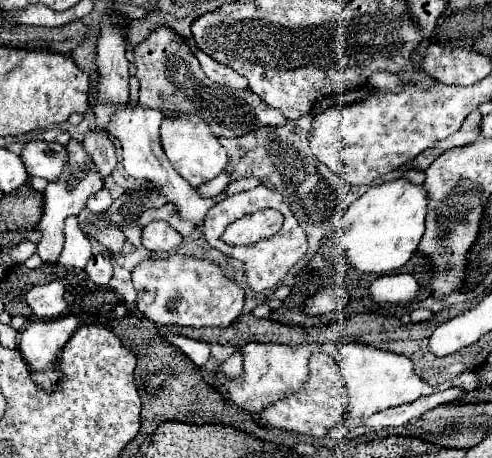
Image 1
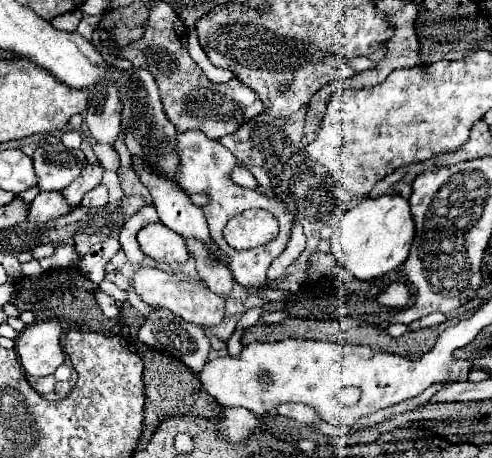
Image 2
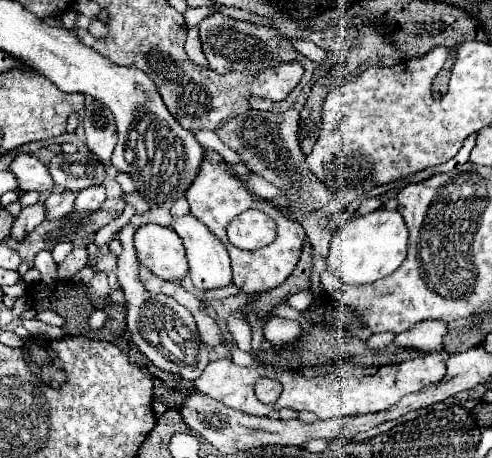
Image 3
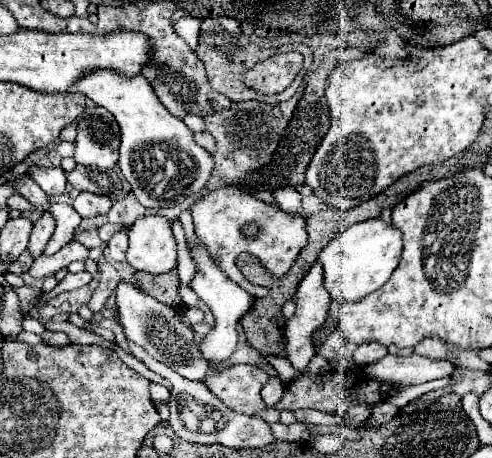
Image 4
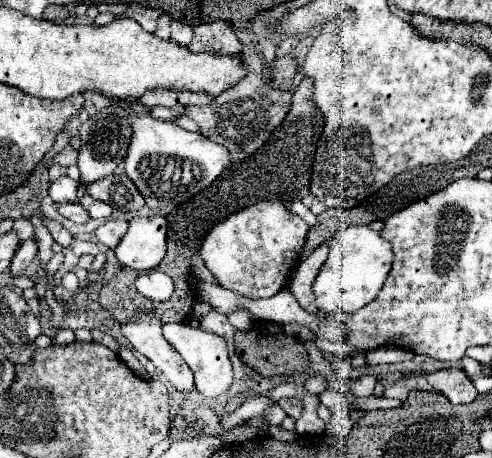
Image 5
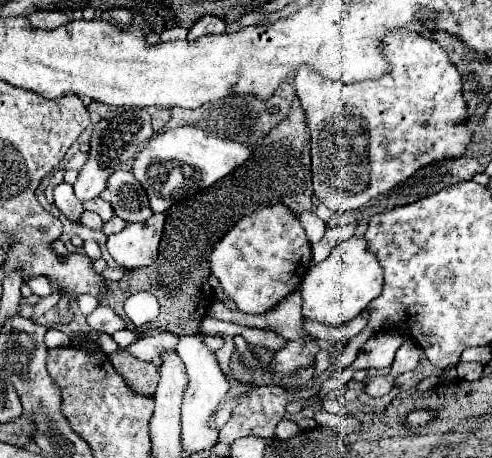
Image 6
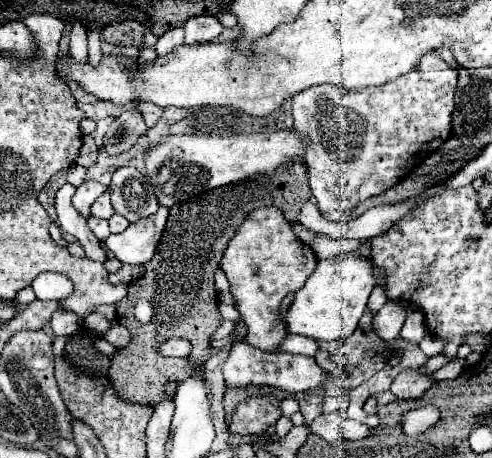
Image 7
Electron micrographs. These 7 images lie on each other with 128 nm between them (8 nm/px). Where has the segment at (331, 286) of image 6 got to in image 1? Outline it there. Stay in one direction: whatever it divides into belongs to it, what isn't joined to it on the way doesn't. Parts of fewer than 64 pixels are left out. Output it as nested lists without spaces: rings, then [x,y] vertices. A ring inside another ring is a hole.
[[[408,178],[370,186],[344,214],[336,244],[348,254],[352,266],[360,272],[388,274],[398,270],[412,258],[422,240],[426,206],[428,192],[424,184],[412,184]]]

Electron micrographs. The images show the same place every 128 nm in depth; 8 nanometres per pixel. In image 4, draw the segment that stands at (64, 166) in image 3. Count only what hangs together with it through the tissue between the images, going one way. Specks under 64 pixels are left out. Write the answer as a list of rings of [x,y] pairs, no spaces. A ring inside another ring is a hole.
[[[76,164],[74,170],[66,172],[66,180],[72,188],[80,192],[92,192],[92,194],[104,194],[104,196],[122,188],[122,182],[114,170],[98,170],[82,164]]]

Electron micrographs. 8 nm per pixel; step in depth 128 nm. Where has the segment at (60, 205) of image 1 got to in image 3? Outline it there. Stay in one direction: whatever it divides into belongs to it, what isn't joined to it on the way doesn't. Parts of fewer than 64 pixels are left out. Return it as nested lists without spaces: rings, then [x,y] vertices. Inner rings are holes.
[[[36,202],[36,204],[32,204],[32,206],[26,206],[26,208],[20,212],[20,216],[16,218],[10,236],[16,238],[16,240],[22,240],[22,238],[26,236],[28,228],[38,226],[38,224],[46,218],[46,210],[44,210],[44,208],[46,208],[44,202]]]

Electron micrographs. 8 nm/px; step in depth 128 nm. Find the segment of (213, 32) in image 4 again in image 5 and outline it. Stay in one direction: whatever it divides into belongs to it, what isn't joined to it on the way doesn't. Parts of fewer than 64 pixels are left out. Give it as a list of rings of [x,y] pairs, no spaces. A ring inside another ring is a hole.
[[[216,20],[194,26],[194,40],[188,50],[238,58],[242,54],[242,44],[224,20]],[[286,54],[282,58],[276,58],[276,66],[272,66],[272,84],[276,88],[290,90],[296,70],[298,70],[298,64],[296,64],[294,56]]]

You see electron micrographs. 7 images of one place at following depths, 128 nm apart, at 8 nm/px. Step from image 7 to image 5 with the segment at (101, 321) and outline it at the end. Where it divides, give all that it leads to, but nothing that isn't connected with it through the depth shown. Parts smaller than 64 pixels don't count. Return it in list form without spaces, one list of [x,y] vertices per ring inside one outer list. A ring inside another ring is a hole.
[[[166,323],[162,327],[163,335],[172,346],[178,348],[180,356],[190,364],[196,380],[196,388],[204,398],[218,398],[232,384],[232,362],[228,358],[228,342],[224,336],[205,332],[200,328],[191,328],[185,323]]]

